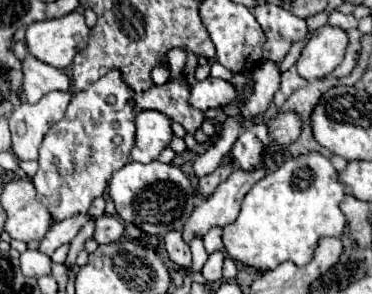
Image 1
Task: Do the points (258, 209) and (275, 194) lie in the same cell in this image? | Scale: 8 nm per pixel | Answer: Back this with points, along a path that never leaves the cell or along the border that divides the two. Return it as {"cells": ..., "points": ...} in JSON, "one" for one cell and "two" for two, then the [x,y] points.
{"cells":"one","points":[[269,201]]}

